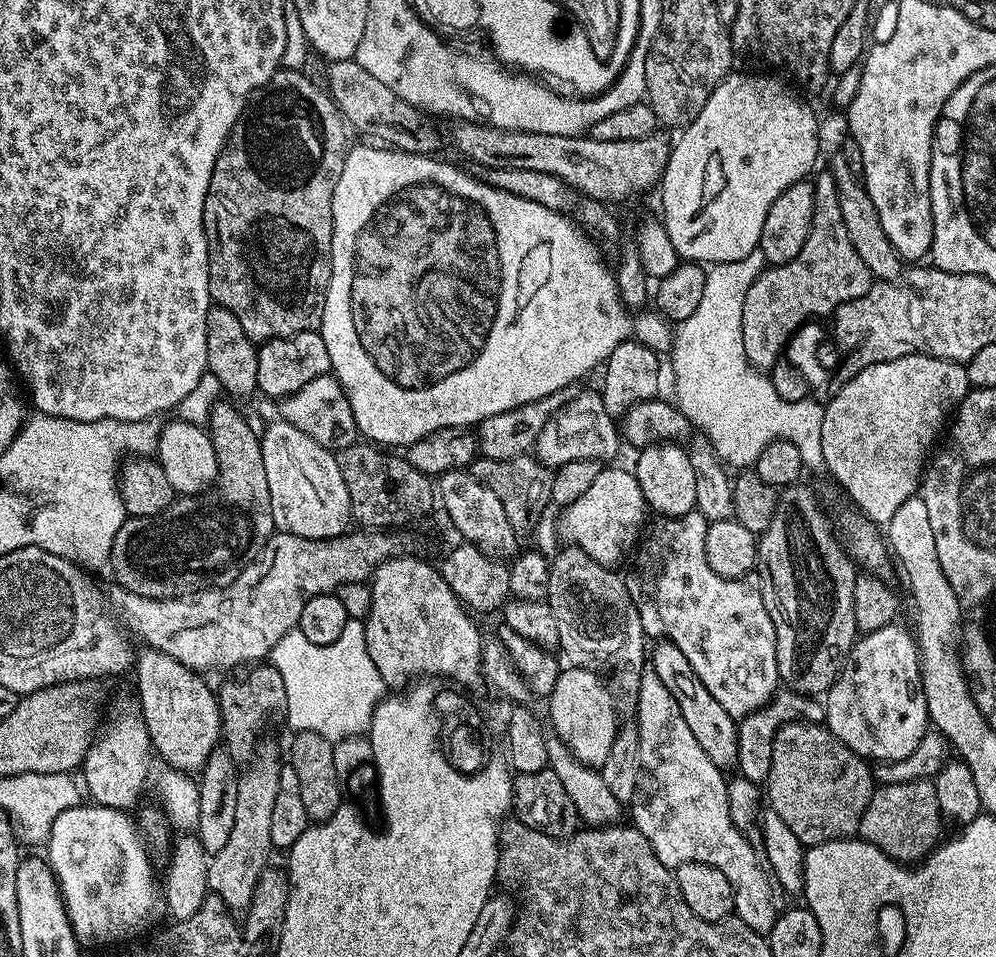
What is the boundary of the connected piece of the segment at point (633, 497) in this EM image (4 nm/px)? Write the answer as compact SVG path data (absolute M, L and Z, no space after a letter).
M616 466L601 467L598 478L594 478L594 486L590 486L578 502L567 505L560 516L560 528L568 539L565 541L581 548L594 558L594 562L607 568L616 566L620 559L623 561L633 551L646 524L644 495L636 481L635 471L612 467Z

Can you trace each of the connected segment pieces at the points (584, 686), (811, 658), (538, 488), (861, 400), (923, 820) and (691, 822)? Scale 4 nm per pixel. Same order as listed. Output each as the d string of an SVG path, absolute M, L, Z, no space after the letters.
M565 667L558 682L554 682L554 690L547 696L546 704L548 720L552 723L551 731L568 747L578 762L587 768L599 770L602 762L606 762L606 757L610 755L610 746L614 746L618 727L618 713L605 677L591 668Z
M804 482L790 484L777 495L774 518L770 518L770 526L758 536L755 571L760 572L758 587L766 602L770 622L774 622L781 685L789 692L823 697L840 677L852 645L858 639L854 622L854 582L858 565L844 548L834 520L832 524L831 518L824 513L815 490L807 488Z
M525 454L509 460L495 460L480 456L472 461L470 471L474 478L478 478L478 482L482 482L482 486L487 486L502 501L502 507L506 509L506 518L516 531L517 537L524 538L535 530L544 507L549 507L552 499L550 486L553 469L540 463L535 455Z
M931 354L903 356L890 362L872 364L850 378L850 382L840 384L837 389L832 401L823 405L823 467L840 483L841 490L856 503L853 504L855 511L861 512L877 526L887 525L898 506L917 495L938 437L945 431L950 417L970 391L968 369L963 363L944 360Z
M911 780L897 784L880 784L875 789L862 814L859 839L878 846L882 854L901 862L920 862L941 843L938 798L934 794L932 780Z
M650 670L644 671L642 682L638 686L638 706L634 719L638 726L640 773L636 793L630 801L631 823L648 839L650 846L654 846L654 854L658 854L658 862L662 862L668 868L675 870L686 862L702 862L706 866L714 866L714 870L722 870L722 874L726 874L734 890L735 919L750 926L752 932L767 937L778 915L776 900L772 897L773 881L761 857L756 857L756 852L748 841L749 837L739 832L730 818L728 780L725 773L717 764L710 762L710 758L706 758L706 750L698 746L690 726L686 726L686 718L682 718L682 710L678 710L678 702L670 698L670 690L662 686L658 674Z

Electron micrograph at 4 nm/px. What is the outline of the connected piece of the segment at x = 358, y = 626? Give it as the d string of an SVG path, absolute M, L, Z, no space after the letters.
M350 620L338 642L315 644L298 630L288 632L272 647L270 663L286 682L286 721L293 733L313 732L322 738L345 740L367 733L376 705L384 699L386 686L366 650L362 620Z

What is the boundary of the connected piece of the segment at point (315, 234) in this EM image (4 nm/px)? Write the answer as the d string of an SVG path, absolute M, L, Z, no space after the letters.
M288 66L281 67L273 74L270 82L252 95L248 107L238 118L234 130L224 143L224 149L218 154L218 162L214 162L214 174L210 174L210 186L204 203L204 233L208 239L208 289L213 301L219 307L230 310L242 322L242 330L253 342L263 342L274 338L286 338L303 332L314 332L319 329L326 302L326 290L330 286L332 273L332 235L334 234L334 186L338 186L338 177L342 175L342 166L346 155L344 144L345 121L336 108L336 103L323 87L320 88L308 76Z

